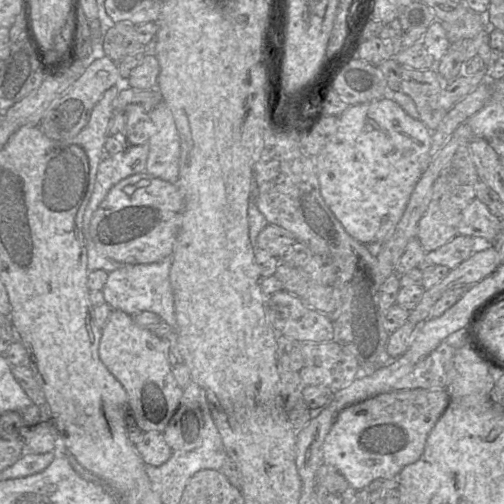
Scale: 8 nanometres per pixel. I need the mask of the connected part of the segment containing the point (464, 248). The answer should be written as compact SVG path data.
M457 235L436 250L426 252L425 264L436 264L453 269L475 253L474 237Z

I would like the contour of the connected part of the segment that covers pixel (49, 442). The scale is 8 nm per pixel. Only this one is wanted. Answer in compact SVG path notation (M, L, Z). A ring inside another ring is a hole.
M40 421L33 427L22 426L19 431L23 441L23 455L24 454L45 454L53 451L55 441L58 436L57 429L53 421Z

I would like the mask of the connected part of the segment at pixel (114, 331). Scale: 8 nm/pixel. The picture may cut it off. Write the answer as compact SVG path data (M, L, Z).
M113 309L101 329L98 354L102 363L125 389L129 411L136 426L144 432L158 431L162 434L179 406L183 388L174 378L161 338L137 325L133 316Z

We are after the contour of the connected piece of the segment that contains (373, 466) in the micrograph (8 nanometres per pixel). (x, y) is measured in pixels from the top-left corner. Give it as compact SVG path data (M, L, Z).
M408 389L381 393L343 409L323 443L323 462L342 474L349 485L360 490L377 479L395 479L407 465L422 455L427 437L449 404L444 389Z

